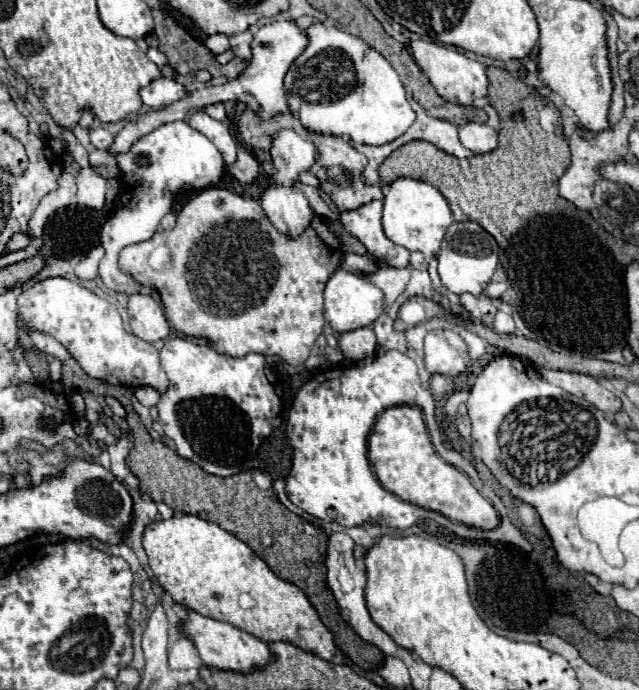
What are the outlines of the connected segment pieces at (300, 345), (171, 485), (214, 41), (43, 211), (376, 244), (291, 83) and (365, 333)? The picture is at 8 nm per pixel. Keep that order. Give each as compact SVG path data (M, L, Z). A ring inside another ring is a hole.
M207 187L203 191L199 191L177 215L177 223L171 231L165 229L157 229L157 233L141 243L129 245L119 253L119 269L129 273L137 283L147 285L147 287L155 287L161 295L163 307L165 307L165 317L169 321L171 327L175 327L177 331L189 335L189 337L201 337L209 341L209 347L215 349L221 355L227 357L245 357L247 353L261 353L261 355L277 355L281 359L285 359L289 365L301 365L305 363L305 359L311 353L311 347L315 343L315 339L321 335L323 325L325 325L325 317L323 317L323 289L325 289L325 281L329 281L329 277L337 271L337 267L341 265L343 259L343 249L341 243L337 241L337 237L333 233L329 233L329 227L325 225L325 221L311 221L309 229L297 239L297 241L289 241L289 237L281 237L281 233L277 233L277 229L273 229L271 221L265 217L261 205L255 199L245 199L229 189L219 189L219 187Z
M67 359L63 363L61 385L67 391L71 391L71 385L73 385L73 389L77 389L77 391L89 389L93 393L111 395L111 397L123 401L123 407L127 411L127 423L135 437L135 445L127 457L127 465L135 473L135 477L139 477L141 493L147 493L153 501L163 501L165 505L169 505L175 511L193 513L197 517L205 517L207 521L217 521L217 525L221 525L225 531L233 533L235 537L241 537L241 541L245 541L273 569L275 575L297 585L309 597L309 601L315 605L319 617L335 633L337 647L355 665L359 665L365 671L367 669L375 671L379 665L383 665L385 655L375 645L371 645L371 643L363 641L359 635L355 635L355 631L341 619L337 601L335 601L331 589L327 587L327 569L325 569L327 533L323 529L317 529L317 527L309 525L309 521L291 513L285 505L279 503L273 489L269 489L269 491L259 489L251 471L237 473L233 477L209 475L193 461L179 457L173 449L169 449L161 441L151 439L147 429L143 427L139 415L135 413L135 409L131 405L133 391L129 387L113 387L109 383L87 377L87 373L73 359ZM263 535L271 535L271 539L273 539L271 547L265 547L261 543Z
M217 33L217 35L207 37L205 45L207 45L213 53L225 53L225 51L229 49L229 37L223 35L223 33Z
M63 171L61 177L58 178L58 188L45 195L41 205L35 209L33 219L29 221L29 235L31 237L39 237L43 233L43 227L47 223L47 219L56 211L69 207L76 199L77 186L75 178L71 174Z
M371 201L361 209L341 213L339 219L343 227L353 237L357 237L379 263L387 263L391 267L407 267L409 251L385 237L381 227L381 211L383 211L383 201Z
M299 18L296 19L298 27L307 35L307 39L309 39L309 43L307 43L307 47L305 47L305 51L293 61L293 65L289 67L289 71L287 71L287 75L285 75L285 97L287 97L287 105L289 105L289 111L305 125L305 129L309 129L309 131L313 131L313 133L321 133L321 135L347 135L347 137L351 137L351 141L355 141L355 143L365 143L365 145L385 145L385 143L391 143L393 139L397 139L397 137L401 137L411 125L413 125L413 121L415 121L415 111L413 111L413 107L411 107L411 99L415 99L419 105L423 103L423 101L419 101L421 99L421 95L415 95L415 87L421 87L421 83L427 83L427 87L433 87L427 77L422 73L419 69L418 65L414 61L413 57L409 53L409 57L411 57L411 65L409 65L409 81L403 81L401 77L399 77L399 73L395 71L395 67L389 63L389 61L385 61L385 57L381 57L373 47L369 47L361 37L359 37L359 33L357 35L353 35L353 33L345 33L343 29L339 29L337 25L327 25L327 23L315 23L315 25L310 25L309 19Z
M361 327L355 331L341 333L339 349L351 361L361 361L375 355L375 333L371 327Z

